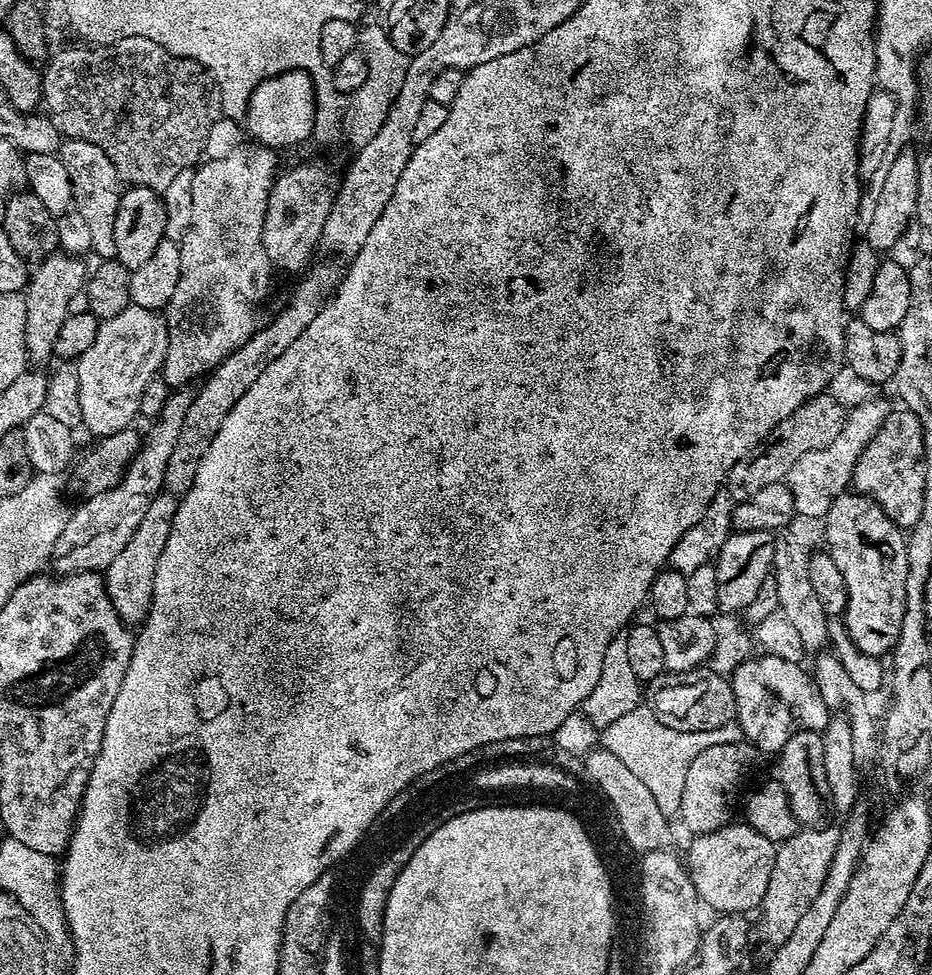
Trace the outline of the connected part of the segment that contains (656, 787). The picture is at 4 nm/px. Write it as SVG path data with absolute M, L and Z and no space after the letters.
M637 710L630 714L622 714L618 722L614 722L609 728L603 729L603 751L614 754L646 790L654 798L658 810L666 818L672 818L680 811L680 795L686 782L686 770L690 770L690 762L702 754L710 746L719 744L739 744L742 733L739 727L729 726L718 730L706 730L705 732L683 732L666 726L648 710Z

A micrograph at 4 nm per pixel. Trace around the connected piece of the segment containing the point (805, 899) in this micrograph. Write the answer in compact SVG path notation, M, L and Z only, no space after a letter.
M831 826L804 828L777 847L776 865L772 867L766 894L758 909L760 920L764 923L764 936L772 946L784 944L786 938L790 938L794 925L800 921L802 914L806 914L810 902L814 902L819 894L826 870L834 856L836 833L837 829Z

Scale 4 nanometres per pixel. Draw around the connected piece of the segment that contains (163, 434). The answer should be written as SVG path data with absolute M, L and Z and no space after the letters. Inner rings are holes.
M188 388L179 391L174 397L168 398L161 403L161 407L153 422L149 425L146 440L140 448L140 452L136 454L136 459L131 465L130 472L126 474L122 484L118 485L115 490L111 491L111 495L97 496L86 502L84 507L84 520L88 528L102 528L106 522L110 522L120 508L134 496L134 494L151 494L154 496L156 485L166 470L167 460L170 458L171 447L174 446L175 436L182 426L185 412L191 405L195 391Z

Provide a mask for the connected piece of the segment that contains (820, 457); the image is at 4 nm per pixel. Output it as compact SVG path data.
M871 398L853 407L847 413L842 434L838 434L838 438L834 438L834 442L830 442L830 446L822 446L822 450L810 450L810 454L802 454L802 458L798 458L798 462L794 462L794 466L790 466L786 477L786 485L788 484L788 492L792 495L793 505L791 504L791 507L794 509L794 512L794 507L796 507L798 515L805 516L808 520L819 521L828 513L833 502L840 496L845 495L846 489L851 485L854 466L862 454L864 445L871 442L874 434L882 426L882 422L888 417L890 405L886 401L878 399Z

